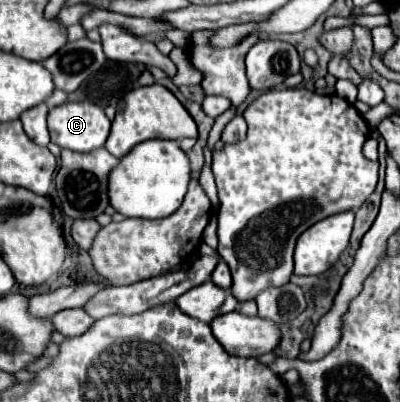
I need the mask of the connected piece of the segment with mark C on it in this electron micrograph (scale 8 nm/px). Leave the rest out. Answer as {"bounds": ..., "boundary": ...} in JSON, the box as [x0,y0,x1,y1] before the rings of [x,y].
{"bounds":[48,101,110,153],"boundary":[[[90,101],[64,103],[48,111],[48,131],[52,143],[86,153],[106,143],[110,119]]]}

